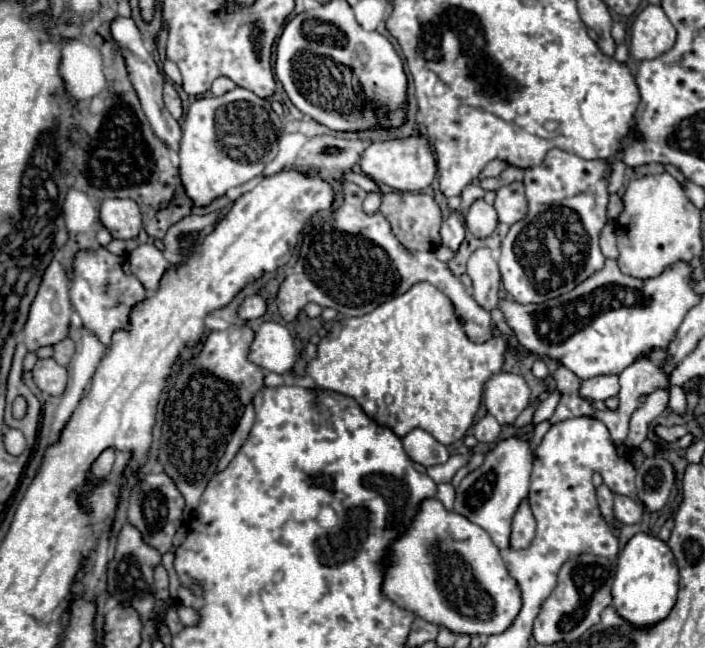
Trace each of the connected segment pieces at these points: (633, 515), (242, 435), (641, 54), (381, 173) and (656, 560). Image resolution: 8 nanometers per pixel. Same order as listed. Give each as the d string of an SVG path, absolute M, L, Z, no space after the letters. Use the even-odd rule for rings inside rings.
M614 495L614 515L618 521L626 523L626 525L634 525L642 519L642 507L630 499L630 497L624 497L624 495Z
M248 405L244 415L242 415L242 419L240 419L240 423L238 423L238 427L236 427L236 431L234 431L234 435L232 435L232 439L230 439L230 443L228 443L228 447L226 447L222 463L218 463L218 471L216 473L224 471L228 467L228 463L234 459L234 455L240 451L242 443L246 443L252 423L254 423L254 409L252 409L252 405Z
M646 5L634 19L630 55L638 61L666 53L676 41L676 29L660 5Z
M414 135L410 139L402 141L386 141L386 143L372 143L360 157L360 171L368 175L372 181L384 187L392 187L394 191L406 193L406 191L424 191L434 175L436 175L436 161L432 157L428 141L424 141L420 135Z
M648 533L634 535L618 557L618 569L612 583L614 611L622 619L626 619L632 627L650 629L654 627L654 623L660 623L670 615L676 603L676 595L678 595L678 567L670 547Z

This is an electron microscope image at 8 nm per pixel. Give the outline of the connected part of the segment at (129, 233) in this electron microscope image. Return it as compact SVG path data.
M104 199L100 219L114 239L136 239L142 229L142 217L132 199Z

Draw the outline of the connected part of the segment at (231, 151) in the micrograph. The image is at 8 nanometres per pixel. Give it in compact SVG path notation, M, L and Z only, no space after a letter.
M236 87L222 97L196 99L186 113L180 141L180 179L194 207L208 207L228 189L258 177L268 163L268 155L278 153L280 135L282 121L272 111L270 101L244 87Z

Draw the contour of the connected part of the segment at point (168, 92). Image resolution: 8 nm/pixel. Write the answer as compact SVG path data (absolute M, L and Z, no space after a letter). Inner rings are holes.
M166 81L166 85L164 85L164 103L166 103L166 107L174 119L182 117L182 101L180 101L180 97L178 97L178 93L170 81Z

